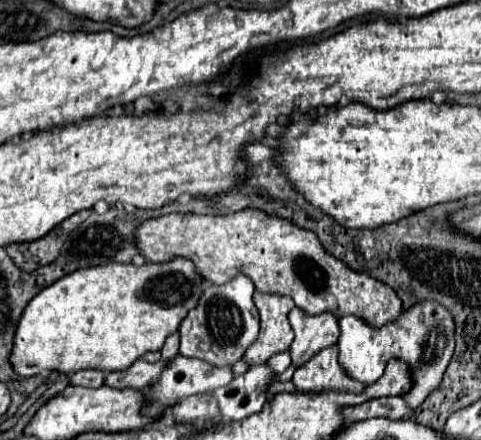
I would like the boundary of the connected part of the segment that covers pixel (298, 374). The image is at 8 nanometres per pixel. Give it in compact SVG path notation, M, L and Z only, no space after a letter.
M337 344L331 348L323 348L309 362L299 366L293 374L293 384L303 392L321 392L321 390L345 390L359 394L363 384L353 380L339 368L337 360Z

